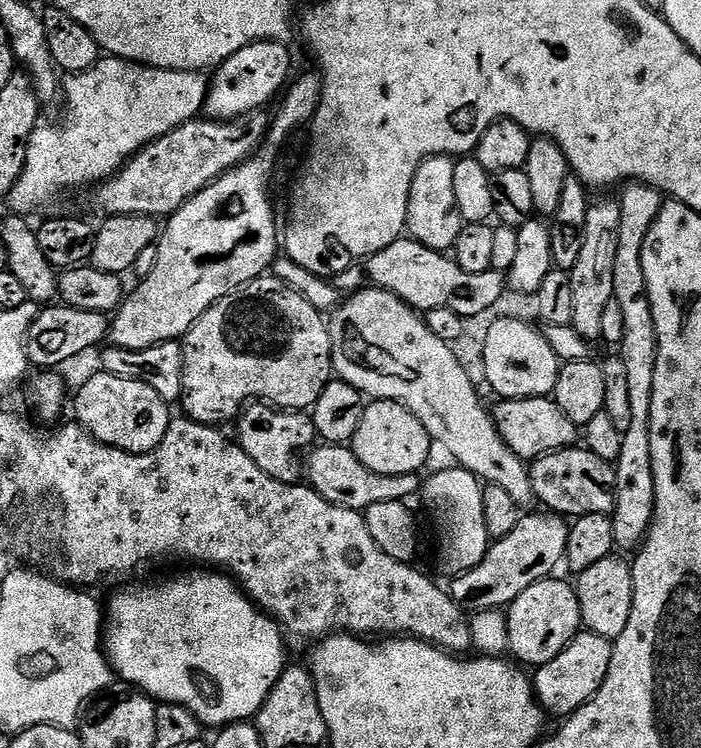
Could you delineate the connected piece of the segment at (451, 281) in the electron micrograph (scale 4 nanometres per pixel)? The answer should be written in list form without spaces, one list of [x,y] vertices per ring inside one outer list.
[[[411,238],[390,242],[386,250],[363,257],[362,263],[352,262],[349,268],[339,272],[340,269],[330,280],[337,292],[351,294],[359,292],[365,285],[381,288],[421,314],[430,310],[454,310],[454,314],[469,318],[489,309],[506,291],[505,273],[490,271],[486,274],[470,274],[462,270],[462,266],[458,266],[451,255],[430,250]]]

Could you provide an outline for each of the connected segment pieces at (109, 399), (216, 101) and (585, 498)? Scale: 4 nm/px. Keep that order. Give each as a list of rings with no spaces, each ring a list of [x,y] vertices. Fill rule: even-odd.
[[[103,370],[97,373],[81,386],[76,396],[75,419],[80,427],[98,442],[123,452],[142,454],[154,450],[166,438],[166,430],[174,419],[173,413],[168,413],[169,401],[161,398],[158,390],[150,390],[146,382],[118,378]]]
[[[263,40],[254,42],[238,50],[238,54],[226,58],[226,62],[222,62],[220,67],[211,73],[208,82],[208,97],[204,103],[207,119],[227,122],[267,109],[267,104],[272,99],[275,101],[285,91],[293,75],[292,56],[288,53],[288,47],[287,43],[279,40]]]
[[[573,446],[539,456],[538,459],[528,464],[528,473],[530,474],[530,486],[534,490],[537,501],[541,505],[545,504],[548,507],[545,509],[549,513],[565,518],[575,518],[586,514],[612,515],[616,501],[616,469],[602,458],[598,458],[598,454],[591,452],[588,447]]]

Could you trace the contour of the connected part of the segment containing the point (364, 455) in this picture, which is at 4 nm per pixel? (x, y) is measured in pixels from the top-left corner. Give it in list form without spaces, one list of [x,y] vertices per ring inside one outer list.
[[[372,400],[365,407],[362,422],[350,441],[353,454],[374,474],[416,474],[428,460],[434,449],[432,435],[422,426],[422,422],[406,406],[392,400]]]

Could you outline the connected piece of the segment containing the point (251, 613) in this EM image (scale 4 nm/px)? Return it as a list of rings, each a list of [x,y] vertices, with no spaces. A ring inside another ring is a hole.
[[[192,570],[185,576],[172,576],[161,584],[140,584],[137,588],[128,588],[120,592],[109,604],[106,604],[106,627],[102,632],[102,643],[112,665],[112,671],[120,676],[126,683],[132,684],[133,689],[145,692],[153,700],[161,704],[181,704],[186,710],[193,712],[200,719],[201,724],[212,730],[219,730],[230,724],[242,724],[251,721],[260,712],[260,707],[266,702],[270,690],[278,682],[278,678],[284,673],[286,661],[284,661],[285,633],[279,624],[271,616],[260,611],[243,591],[238,587],[231,576],[219,570]]]

